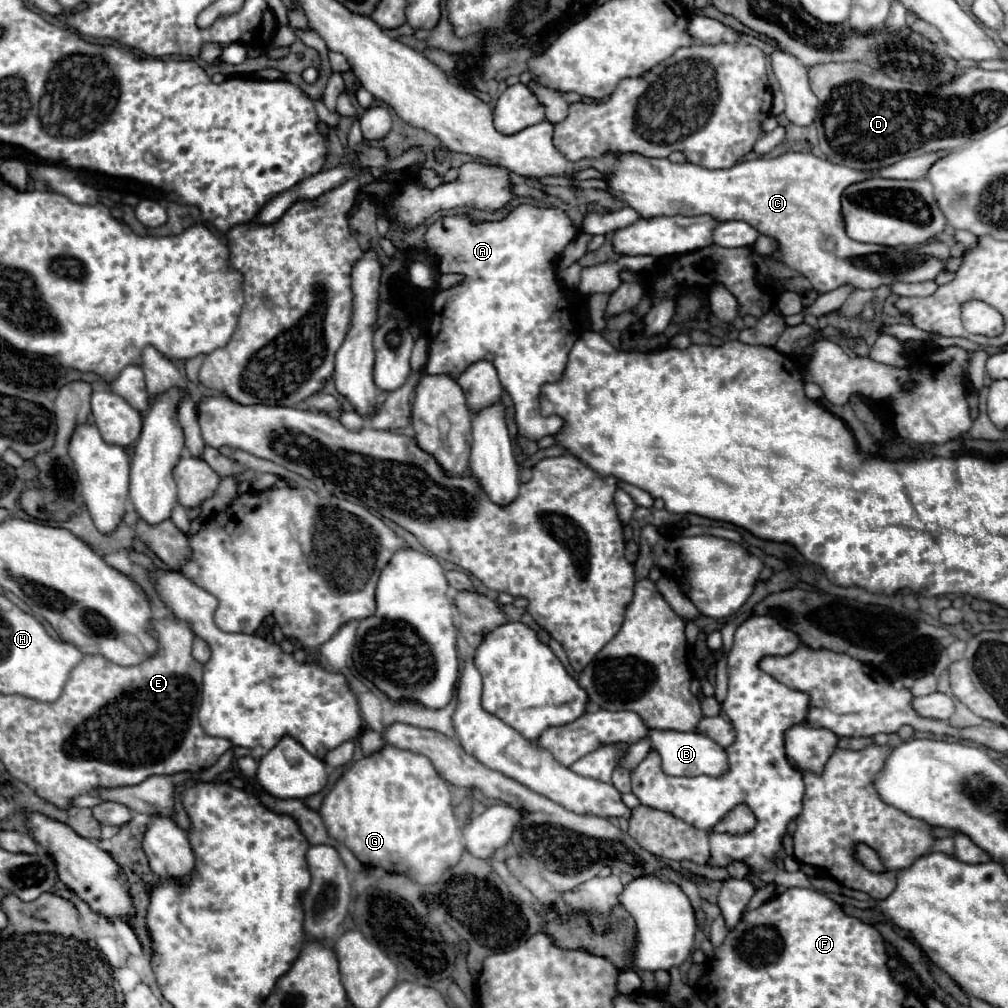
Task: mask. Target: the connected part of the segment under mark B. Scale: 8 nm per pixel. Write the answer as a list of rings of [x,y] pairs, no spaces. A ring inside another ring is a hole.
[[[651,729],[645,739],[629,743],[629,751],[617,761],[617,765],[633,771],[653,751],[661,757],[661,767],[663,767],[663,773],[667,773],[667,775],[711,775],[711,777],[719,777],[727,771],[725,749],[721,745],[713,743],[713,739],[699,735],[699,733],[693,733],[693,731],[683,733],[683,731],[659,731],[659,729]]]

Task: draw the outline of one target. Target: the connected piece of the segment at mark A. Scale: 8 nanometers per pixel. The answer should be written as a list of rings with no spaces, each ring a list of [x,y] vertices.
[[[533,205],[515,207],[503,221],[471,225],[465,217],[447,215],[435,217],[427,227],[427,245],[441,259],[441,273],[461,273],[465,281],[441,291],[433,299],[433,321],[429,329],[431,349],[425,373],[447,373],[459,377],[471,363],[489,359],[505,391],[515,403],[515,423],[519,435],[529,441],[539,441],[545,435],[555,435],[563,421],[561,417],[543,417],[539,413],[539,393],[543,383],[555,383],[561,379],[567,363],[567,355],[575,343],[573,325],[569,321],[569,293],[555,277],[555,267],[561,251],[573,241],[577,231],[571,219],[561,209],[543,209]]]

